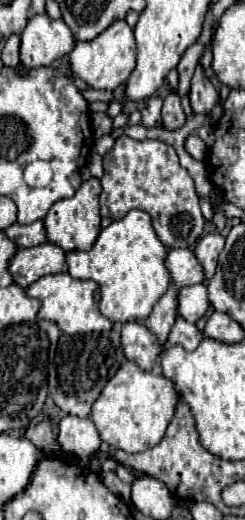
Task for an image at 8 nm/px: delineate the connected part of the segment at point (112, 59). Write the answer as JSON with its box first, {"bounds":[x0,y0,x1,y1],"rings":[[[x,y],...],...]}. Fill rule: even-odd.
{"bounds":[69,20,135,90],"rings":[[[125,20],[113,22],[105,32],[101,32],[91,42],[77,42],[73,52],[69,54],[71,70],[77,78],[85,80],[91,88],[97,90],[115,90],[125,84],[129,74],[135,68],[135,36],[133,28]]]}

